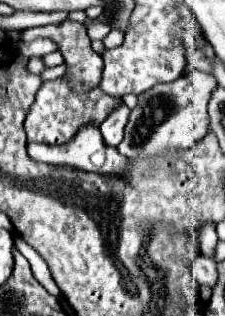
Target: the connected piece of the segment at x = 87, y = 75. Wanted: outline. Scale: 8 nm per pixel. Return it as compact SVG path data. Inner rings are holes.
M64 21L60 25L46 25L36 29L26 29L20 35L22 43L34 39L52 39L66 59L66 75L72 83L92 89L100 83L102 77L102 57L92 51L90 37L82 23Z

